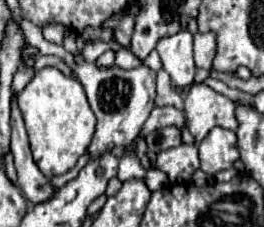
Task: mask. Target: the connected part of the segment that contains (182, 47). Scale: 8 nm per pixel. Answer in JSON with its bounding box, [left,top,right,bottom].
[157,22,195,88]

